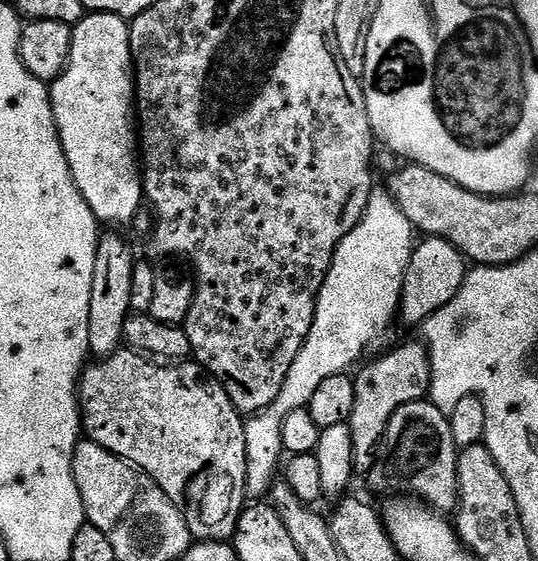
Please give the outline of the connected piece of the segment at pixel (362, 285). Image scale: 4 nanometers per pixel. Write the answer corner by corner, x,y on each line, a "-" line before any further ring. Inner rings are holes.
384,188
368,200
362,219
338,243
330,271
316,297
316,318
304,341
302,351
294,359
282,391
270,407
247,418
246,459
248,460
247,496
260,497
271,490
282,465
284,444
282,423
290,411
307,409
314,390
335,373
351,370
351,365
383,335
392,320
397,320
402,283
414,248
414,230
396,205
396,200

